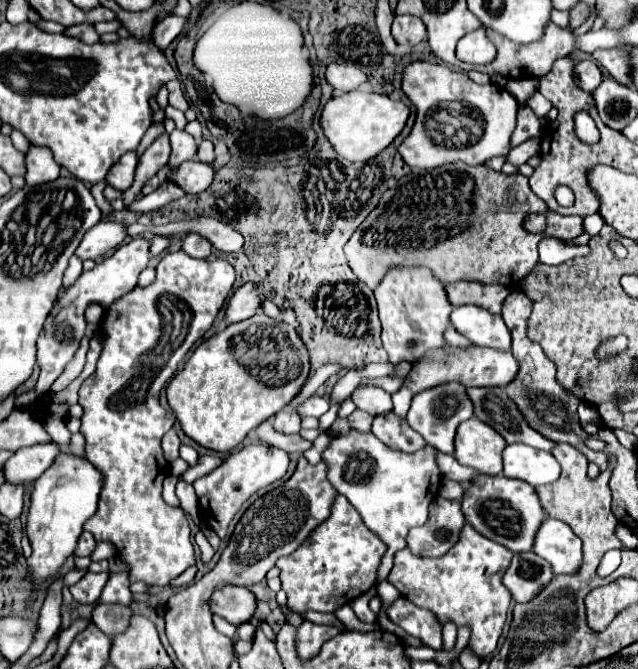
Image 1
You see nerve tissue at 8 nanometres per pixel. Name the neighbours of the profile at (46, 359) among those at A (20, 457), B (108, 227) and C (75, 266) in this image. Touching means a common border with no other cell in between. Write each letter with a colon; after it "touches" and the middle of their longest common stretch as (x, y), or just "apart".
A: apart
B: touches (110, 252)
C: touches (74, 282)

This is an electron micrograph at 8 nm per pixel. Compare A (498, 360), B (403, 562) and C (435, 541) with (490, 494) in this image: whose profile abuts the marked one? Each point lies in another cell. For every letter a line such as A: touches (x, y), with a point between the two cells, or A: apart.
A: apart
B: touches (490, 538)
C: touches (462, 511)

